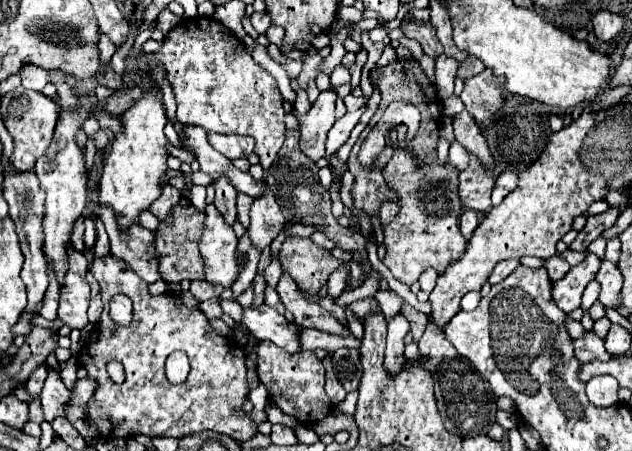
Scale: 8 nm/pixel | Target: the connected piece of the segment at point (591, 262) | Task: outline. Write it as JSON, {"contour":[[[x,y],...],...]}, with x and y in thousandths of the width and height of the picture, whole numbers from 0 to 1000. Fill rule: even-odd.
{"contour":[[[929,561],[929,574],[916,583],[913,592],[903,592],[900,605],[875,627],[875,667],[891,694],[903,694],[919,676],[919,654],[922,641],[929,636],[932,623],[941,619],[948,601],[948,570],[938,561]]]}

